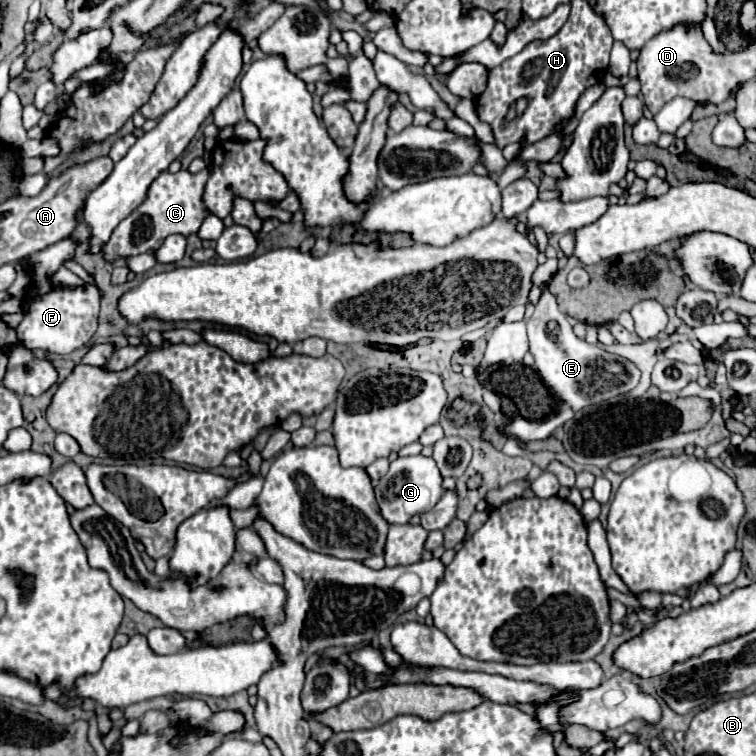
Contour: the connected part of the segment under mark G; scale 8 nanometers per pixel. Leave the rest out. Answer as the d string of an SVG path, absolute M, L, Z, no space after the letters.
M422 454L408 456L408 458L396 458L390 464L388 474L374 488L374 492L376 492L380 512L390 524L408 524L408 520L412 516L432 510L436 506L438 498L442 498L442 494L444 494L442 474L440 474L436 462Z

